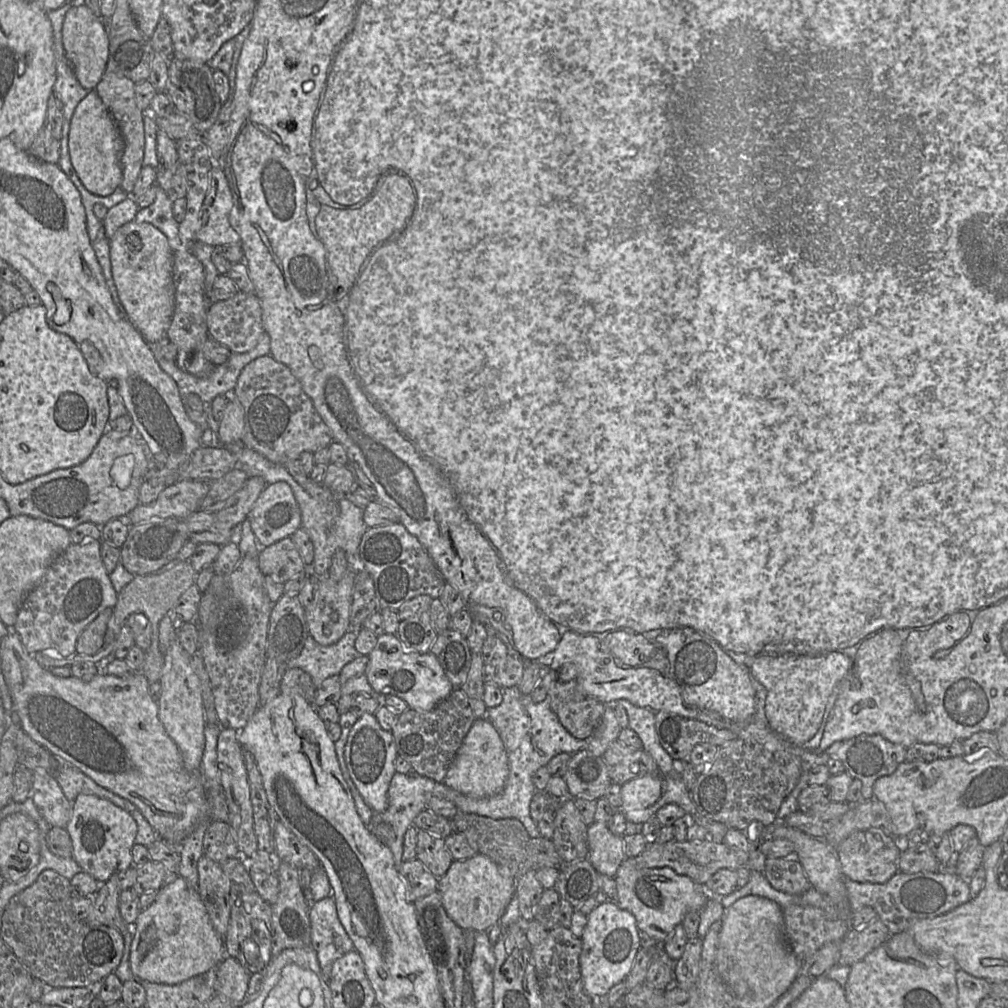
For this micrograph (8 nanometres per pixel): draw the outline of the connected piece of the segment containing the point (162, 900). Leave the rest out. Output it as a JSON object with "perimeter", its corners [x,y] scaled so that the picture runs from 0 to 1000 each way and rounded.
{"perimeter":[[[182,870],[165,875],[153,895],[139,905],[134,915],[134,926],[129,939],[129,959],[132,967],[152,975],[177,976],[191,968],[201,966],[224,950],[221,931],[214,925],[196,883],[188,881]]]}

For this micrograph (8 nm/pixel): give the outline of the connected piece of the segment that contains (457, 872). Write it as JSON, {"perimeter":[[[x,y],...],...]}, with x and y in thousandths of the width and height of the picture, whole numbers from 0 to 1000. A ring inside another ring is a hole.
{"perimeter":[[[472,846],[461,853],[450,853],[435,874],[439,900],[459,923],[484,924],[500,907],[512,886],[512,873],[499,865],[485,850]]]}

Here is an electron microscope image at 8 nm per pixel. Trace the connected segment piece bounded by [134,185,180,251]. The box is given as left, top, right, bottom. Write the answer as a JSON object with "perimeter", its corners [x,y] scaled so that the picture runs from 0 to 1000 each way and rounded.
{"perimeter":[[[158,184],[153,200],[144,206],[139,206],[133,219],[147,220],[157,226],[167,237],[171,249],[177,247],[178,221],[172,214],[172,198]]]}

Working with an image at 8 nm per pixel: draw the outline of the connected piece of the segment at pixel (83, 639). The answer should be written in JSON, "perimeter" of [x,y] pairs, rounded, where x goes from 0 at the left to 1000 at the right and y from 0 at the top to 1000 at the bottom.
{"perimeter":[[[105,603],[81,625],[75,636],[75,648],[93,650],[115,635],[115,630],[107,624],[111,608],[112,603]]]}

